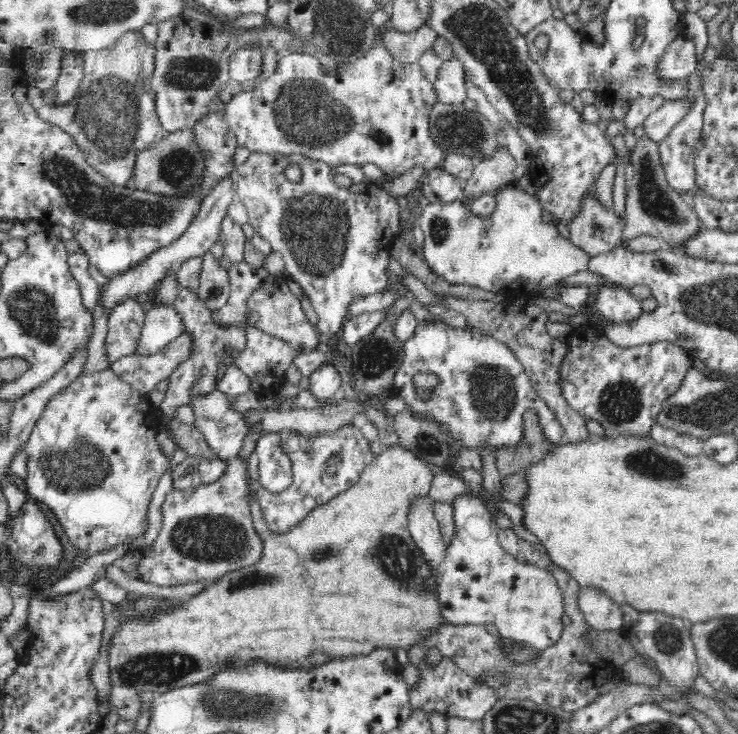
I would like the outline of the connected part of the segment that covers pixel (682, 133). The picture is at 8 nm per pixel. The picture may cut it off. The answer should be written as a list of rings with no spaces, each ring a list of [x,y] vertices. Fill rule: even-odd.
[[[704,94],[698,98],[699,106],[682,122],[679,122],[668,136],[658,143],[659,157],[666,180],[680,194],[696,186],[695,148],[699,144],[699,132],[703,127]]]

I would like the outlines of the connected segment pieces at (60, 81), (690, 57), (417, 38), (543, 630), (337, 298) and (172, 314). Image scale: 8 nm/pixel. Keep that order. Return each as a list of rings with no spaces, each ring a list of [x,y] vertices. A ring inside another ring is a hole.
[[[71,50],[61,51],[59,75],[55,86],[60,104],[76,95],[83,76],[84,53]]]
[[[686,35],[674,40],[662,62],[662,75],[688,79],[696,68],[696,46]]]
[[[424,26],[420,32],[412,36],[402,36],[392,31],[382,31],[380,39],[382,44],[402,61],[416,61],[423,52],[432,47],[434,40],[438,38],[437,32],[431,27]]]
[[[462,496],[452,506],[456,536],[452,546],[447,547],[446,558],[440,568],[436,597],[441,618],[446,623],[456,626],[492,624],[503,639],[530,645],[541,652],[554,646],[566,633],[566,607],[564,595],[550,571],[547,568],[539,568],[536,564],[518,561],[501,547],[498,538],[500,530],[486,506],[476,496]]]
[[[250,154],[250,157],[236,167],[236,199],[246,208],[247,222],[253,231],[270,242],[271,250],[281,254],[286,265],[286,277],[298,282],[308,304],[320,320],[319,335],[334,341],[343,334],[349,320],[351,307],[363,297],[370,297],[384,291],[390,283],[384,270],[388,266],[388,252],[392,238],[400,233],[400,211],[395,198],[373,184],[358,186],[358,190],[338,186],[338,174],[342,171],[321,162],[312,162],[299,154],[281,156],[278,154]],[[297,166],[300,176],[297,181],[288,179],[288,168]]]
[[[156,302],[145,314],[136,350],[132,357],[150,357],[163,350],[174,338],[180,337],[186,330],[183,317],[174,304]]]

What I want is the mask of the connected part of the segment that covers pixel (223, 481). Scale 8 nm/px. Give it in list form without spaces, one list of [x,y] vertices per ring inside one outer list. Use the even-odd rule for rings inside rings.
[[[234,456],[223,461],[222,476],[214,482],[188,490],[172,490],[167,493],[161,506],[162,526],[157,538],[142,553],[133,566],[135,577],[144,584],[161,587],[186,584],[204,580],[215,582],[222,575],[233,570],[250,566],[259,561],[262,550],[262,538],[256,535],[252,527],[250,505],[245,497],[247,492],[248,458]]]

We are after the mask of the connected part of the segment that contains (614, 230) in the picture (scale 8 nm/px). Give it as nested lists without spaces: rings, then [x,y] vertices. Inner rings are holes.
[[[592,194],[586,198],[580,218],[570,224],[570,241],[588,258],[608,254],[618,248],[624,221],[614,212],[605,212]]]

